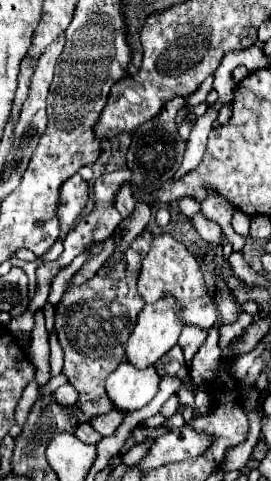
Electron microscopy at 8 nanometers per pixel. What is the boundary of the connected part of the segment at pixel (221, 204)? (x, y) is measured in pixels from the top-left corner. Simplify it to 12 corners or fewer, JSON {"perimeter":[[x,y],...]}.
{"perimeter":[[216,191],[202,201],[202,213],[222,227],[234,251],[244,247],[246,237],[230,225],[232,203]]}

